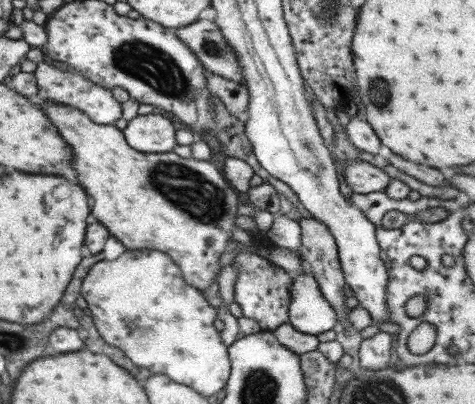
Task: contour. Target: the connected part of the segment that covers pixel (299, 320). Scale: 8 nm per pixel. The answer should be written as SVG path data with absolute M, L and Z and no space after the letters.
M302 261L303 271L292 274L288 324L299 332L317 335L332 330L336 325L336 313L323 297L319 281L315 279L311 265Z

